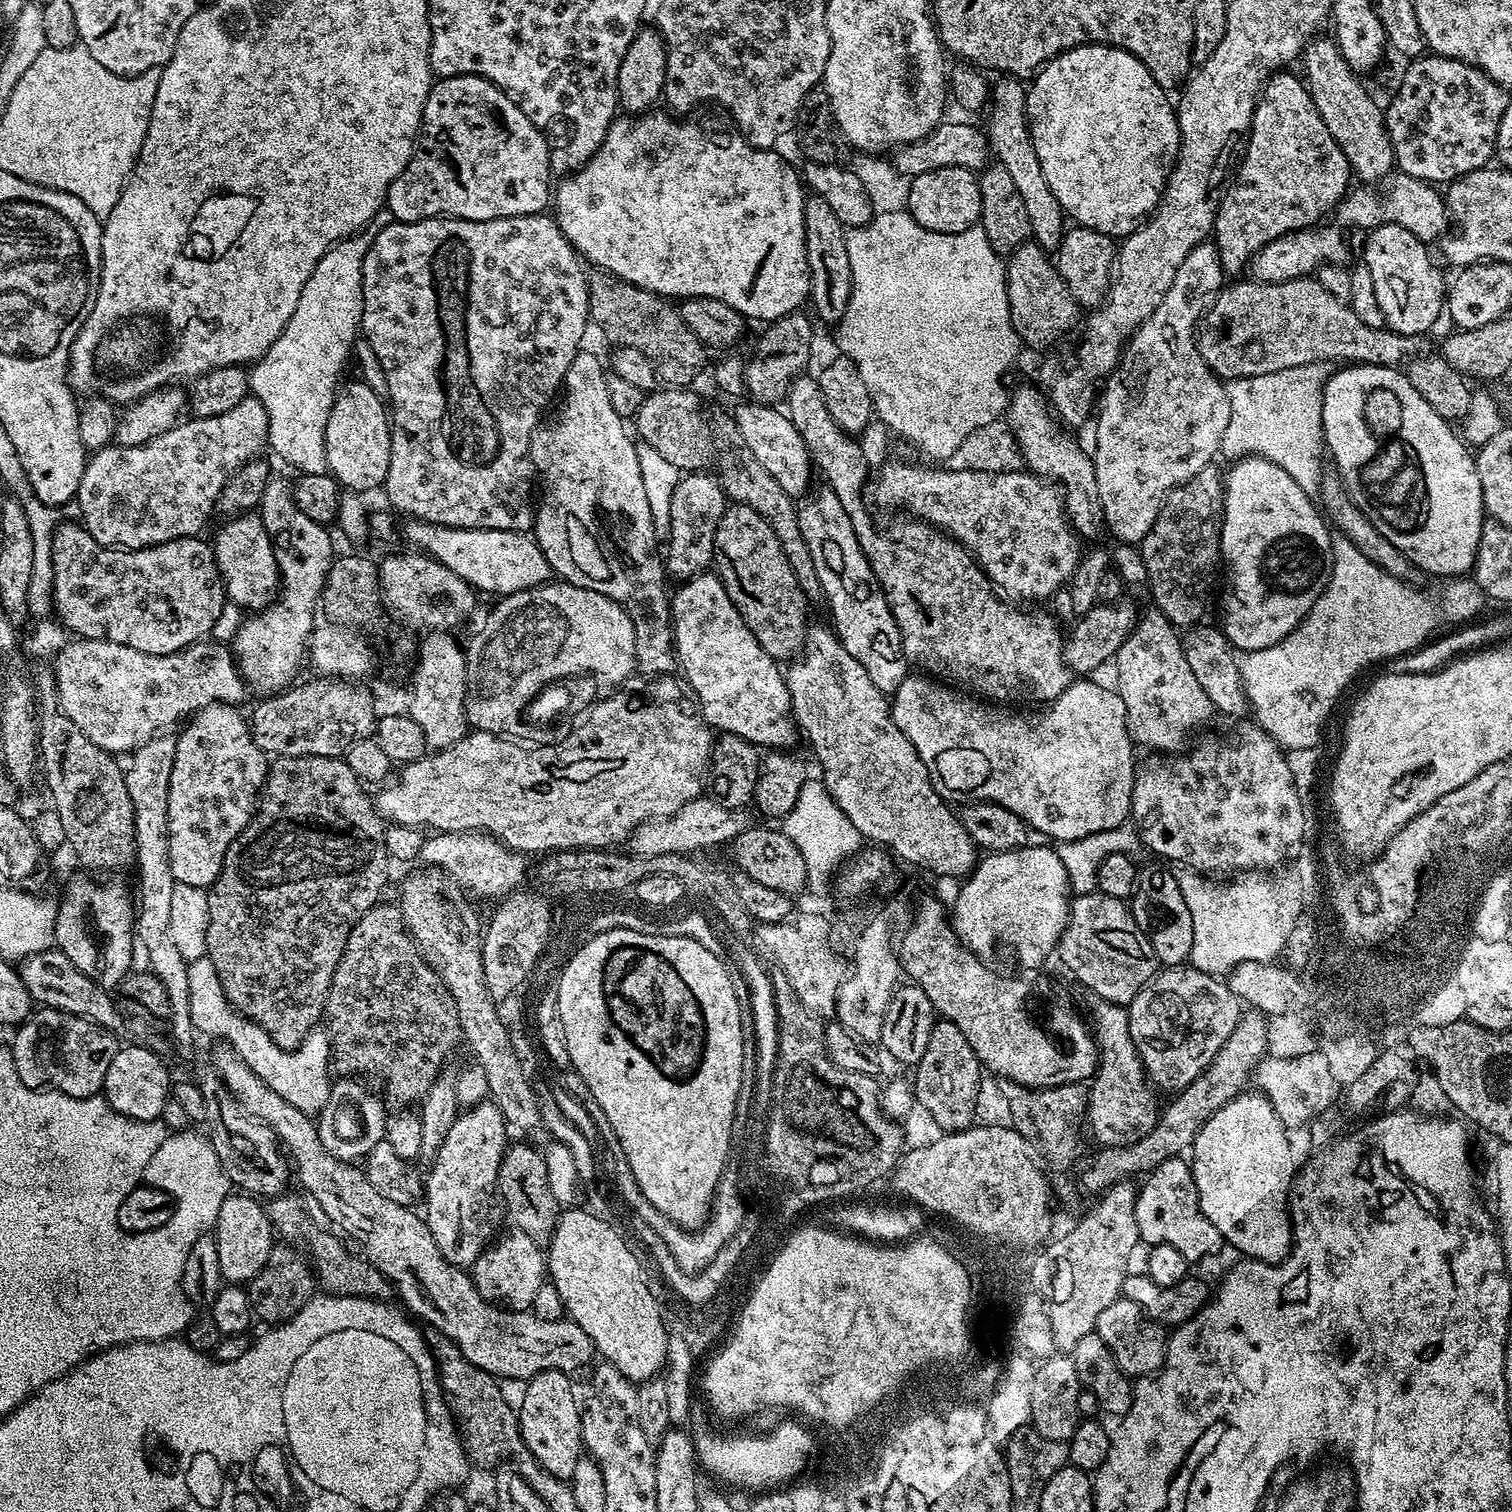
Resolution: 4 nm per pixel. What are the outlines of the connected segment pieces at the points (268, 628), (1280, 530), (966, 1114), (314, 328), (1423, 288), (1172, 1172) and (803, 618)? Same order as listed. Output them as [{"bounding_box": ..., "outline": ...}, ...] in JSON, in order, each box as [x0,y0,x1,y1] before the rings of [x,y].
[{"bounding_box":[230,479,334,694],"outline":[[[269,479],[260,499],[258,515],[266,526],[266,534],[272,543],[276,565],[280,571],[278,598],[263,612],[249,615],[248,621],[236,632],[236,641],[230,644],[236,667],[249,689],[260,694],[285,691],[293,683],[296,663],[305,657],[309,639],[314,631],[312,615],[317,615],[318,601],[324,591],[324,583],[334,559],[329,529],[314,522],[298,510],[292,500],[292,484],[289,481]]]},{"bounding_box":[1218,456,1332,652],"outline":[[[1245,456],[1233,464],[1236,465],[1226,472],[1224,511],[1220,521],[1220,554],[1223,563],[1228,563],[1232,588],[1224,592],[1218,624],[1233,649],[1253,652],[1285,640],[1322,595],[1328,584],[1332,536],[1313,497],[1307,496],[1282,466],[1274,466],[1274,462],[1260,456]]]},{"bounding_box":[914,1018,982,1133],"outline":[[[943,1018],[937,1019],[930,1030],[930,1042],[926,1042],[926,1054],[914,1065],[916,1082],[914,1081],[915,1103],[925,1112],[934,1123],[940,1127],[941,1133],[961,1132],[964,1128],[973,1127],[976,1117],[976,1103],[978,1102],[978,1088],[982,1077],[982,1065],[970,1050],[970,1042],[966,1042],[966,1034],[954,1026],[954,1022]]]},{"bounding_box":[250,207,393,476],"outline":[[[387,207],[380,208],[362,231],[335,244],[320,259],[318,266],[314,266],[314,274],[310,274],[306,286],[302,286],[302,298],[298,298],[298,306],[294,306],[290,322],[286,322],[282,334],[278,334],[274,346],[270,346],[265,356],[251,365],[250,392],[266,410],[268,444],[290,467],[297,468],[297,473],[309,476],[328,472],[324,431],[341,383],[340,371],[343,370],[344,363],[349,363],[353,355],[353,344],[361,331],[362,262],[366,258],[366,250],[370,250],[372,239],[380,233],[381,228],[390,223],[393,223],[391,212]]]},{"bounding_box":[1362,224,1446,337],"outline":[[[1383,224],[1371,229],[1367,236],[1362,262],[1370,270],[1374,298],[1378,298],[1378,310],[1382,310],[1386,327],[1403,336],[1423,337],[1446,308],[1446,276],[1444,280],[1436,269],[1428,253],[1429,245],[1397,224]]]},{"bounding_box":[1134,1156,1225,1262],"outline":[[[1180,1156],[1170,1157],[1143,1177],[1134,1206],[1134,1218],[1138,1222],[1138,1234],[1147,1245],[1166,1244],[1182,1253],[1190,1262],[1204,1260],[1225,1247],[1222,1234],[1218,1234],[1214,1222],[1202,1214],[1198,1202],[1198,1190],[1192,1177],[1192,1165]]]},{"bounding_box":[713,503,810,662],"outline":[[[729,503],[718,522],[713,538],[714,572],[724,584],[730,602],[750,626],[758,646],[777,662],[788,662],[801,655],[810,619],[804,613],[806,597],[786,562],[786,554],[770,526],[745,504]]]}]

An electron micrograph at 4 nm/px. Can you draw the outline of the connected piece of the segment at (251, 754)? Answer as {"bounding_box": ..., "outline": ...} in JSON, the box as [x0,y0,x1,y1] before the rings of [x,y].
{"bounding_box":[168,704,269,888],"outline":[[[211,704],[197,712],[183,725],[184,733],[176,736],[174,770],[170,774],[170,802],[168,803],[168,841],[170,842],[170,870],[177,884],[194,888],[211,888],[224,865],[226,850],[238,834],[252,821],[252,813],[268,777],[269,761],[266,753],[252,741],[249,721],[228,704]]]}

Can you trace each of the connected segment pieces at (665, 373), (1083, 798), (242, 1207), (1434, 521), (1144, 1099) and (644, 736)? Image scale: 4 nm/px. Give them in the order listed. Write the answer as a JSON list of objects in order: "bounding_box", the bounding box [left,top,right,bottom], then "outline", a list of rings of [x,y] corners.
[{"bounding_box":[588,270,706,389],"outline":[[[596,270],[588,276],[588,315],[591,323],[595,327],[596,324],[600,327],[600,332],[609,340],[609,345],[639,350],[641,354],[646,354],[646,358],[650,358],[661,385],[687,389],[691,385],[688,383],[704,368],[706,349],[702,341],[694,338],[686,322],[682,322],[679,311],[668,304],[671,303],[665,297],[655,296],[653,292],[635,288],[630,282],[609,272]]]},{"bounding_box":[890,674,1138,842],"outline":[[[910,674],[907,676],[902,683],[898,686],[898,690],[891,697],[890,707],[892,710],[892,721],[898,726],[898,730],[902,730],[902,734],[910,741],[914,746],[914,750],[918,754],[918,758],[922,758],[922,762],[926,766],[926,770],[930,774],[932,779],[932,789],[941,796],[949,805],[952,806],[963,806],[969,802],[987,802],[989,804],[997,804],[1002,806],[1006,810],[1010,810],[1014,814],[1018,814],[1018,818],[1022,818],[1025,824],[1028,825],[1029,829],[1033,833],[1041,832],[1044,836],[1049,836],[1050,839],[1056,840],[1052,842],[1063,842],[1066,840],[1077,840],[1078,838],[1086,838],[1090,834],[1098,834],[1099,832],[1109,832],[1111,828],[1119,828],[1129,819],[1132,810],[1132,780],[1136,776],[1136,769],[1138,767],[1137,761],[1132,761],[1132,751],[1134,751],[1134,745],[1132,742],[1132,737],[1128,734],[1128,719],[1126,718],[1126,706],[1122,702],[1119,692],[1116,691],[1115,687],[1109,686],[1108,688],[1104,684],[1099,684],[1098,681],[1092,680],[1096,678],[1076,678],[1069,683],[1066,690],[1062,690],[1062,694],[1058,694],[1058,698],[1047,701],[1037,712],[1007,712],[1007,707],[997,706],[992,702],[985,702],[980,698],[973,698],[971,695],[965,694],[963,691],[957,690],[955,687],[949,686],[944,682],[937,682],[935,679],[929,678],[924,674]]]},{"bounding_box":[214,1194,274,1286],"outline":[[[231,1194],[222,1202],[214,1227],[220,1279],[232,1286],[240,1286],[253,1280],[266,1266],[274,1247],[274,1229],[268,1219],[266,1208],[259,1199],[247,1194]]]},{"bounding_box":[1322,364,1486,576],"outline":[[[1356,364],[1355,366],[1344,366],[1341,372],[1333,371],[1329,375],[1328,382],[1324,386],[1324,401],[1322,402],[1322,426],[1324,427],[1324,448],[1332,455],[1336,463],[1335,475],[1343,484],[1349,499],[1360,508],[1362,514],[1377,528],[1378,533],[1388,538],[1406,556],[1410,563],[1416,565],[1425,574],[1433,572],[1436,576],[1456,576],[1473,567],[1476,557],[1476,548],[1480,544],[1480,529],[1486,523],[1486,513],[1481,498],[1481,486],[1476,474],[1476,462],[1473,453],[1466,447],[1464,440],[1454,431],[1453,425],[1443,420],[1410,386],[1407,375],[1396,368],[1383,368],[1377,364]]]},{"bounding_box":[1086,999,1153,1147],"outline":[[[1097,999],[1092,1012],[1096,1015],[1094,1039],[1098,1053],[1096,1075],[1090,1084],[1086,1113],[1086,1128],[1092,1131],[1097,1145],[1118,1147],[1134,1143],[1151,1131],[1153,1085],[1145,1071],[1144,1063],[1136,1052],[1128,1033],[1128,1010],[1123,1004],[1112,1004],[1109,1000]]]},{"bounding_box":[374,690,714,854],"outline":[[[624,690],[613,691],[607,698],[592,704],[588,714],[589,716],[565,740],[560,740],[557,744],[548,744],[545,748],[519,748],[516,745],[518,743],[505,738],[503,735],[494,732],[469,731],[461,740],[454,742],[454,746],[441,748],[431,754],[424,755],[421,760],[403,765],[395,773],[395,776],[397,775],[396,781],[394,781],[394,776],[391,783],[384,786],[389,786],[389,788],[381,787],[379,789],[381,792],[375,793],[374,805],[376,810],[385,821],[400,824],[406,828],[424,830],[428,827],[432,828],[428,830],[436,834],[443,832],[485,832],[489,836],[496,837],[501,844],[505,844],[507,848],[512,848],[516,852],[555,854],[578,848],[615,849],[617,846],[623,845],[638,826],[654,820],[665,820],[667,816],[672,816],[679,808],[686,806],[686,802],[695,800],[701,795],[702,781],[705,779],[706,769],[712,758],[714,732],[699,715],[693,714],[691,716],[690,713],[683,712],[676,704],[640,704],[637,708],[631,708],[628,705],[628,696]]]}]

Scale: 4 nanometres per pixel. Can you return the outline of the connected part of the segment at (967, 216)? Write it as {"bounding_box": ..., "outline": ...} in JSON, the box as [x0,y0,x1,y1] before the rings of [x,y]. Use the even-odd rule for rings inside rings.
{"bounding_box":[906,168,980,234],"outline":[[[939,168],[911,177],[906,210],[931,232],[958,234],[977,227],[980,219],[980,181],[971,168]]]}

